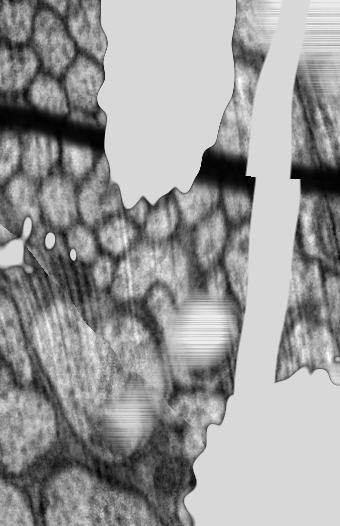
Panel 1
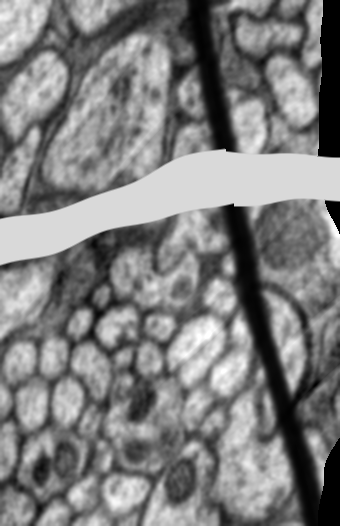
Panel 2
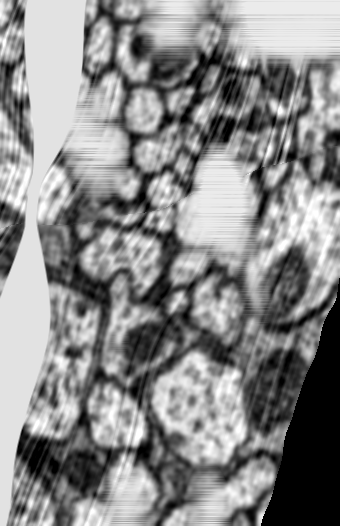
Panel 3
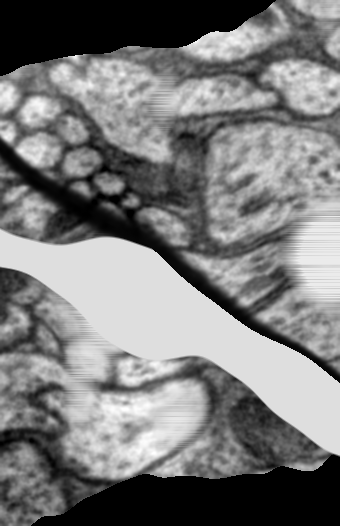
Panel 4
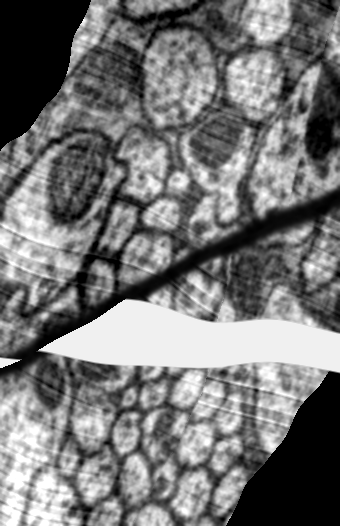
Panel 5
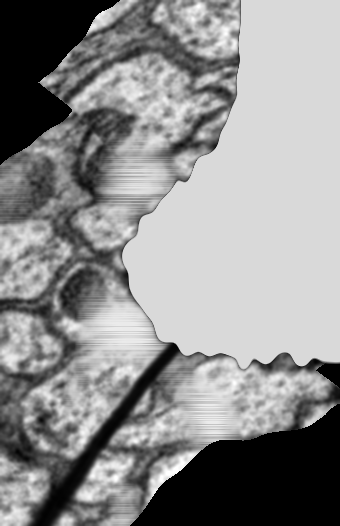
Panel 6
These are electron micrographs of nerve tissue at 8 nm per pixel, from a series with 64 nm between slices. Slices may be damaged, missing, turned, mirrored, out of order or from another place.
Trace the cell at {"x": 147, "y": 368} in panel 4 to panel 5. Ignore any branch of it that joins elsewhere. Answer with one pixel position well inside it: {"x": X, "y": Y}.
{"x": 122, "y": 220}

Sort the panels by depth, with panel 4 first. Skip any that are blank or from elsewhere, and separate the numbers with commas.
4, 2, 3, 6, 1, 5

